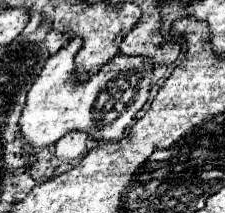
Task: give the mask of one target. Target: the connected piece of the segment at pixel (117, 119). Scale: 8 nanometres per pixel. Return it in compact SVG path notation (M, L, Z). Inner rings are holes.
M71 38L57 54L49 56L41 74L27 94L27 104L23 108L19 126L23 138L37 148L51 146L71 130L87 132L97 140L121 140L127 126L137 118L137 112L149 98L151 76L155 66L143 56L123 56L117 54L109 60L101 72L87 78L87 82L77 82L75 78L75 54L83 46L83 38ZM45 102L53 102L45 110Z

